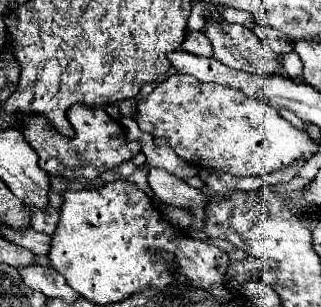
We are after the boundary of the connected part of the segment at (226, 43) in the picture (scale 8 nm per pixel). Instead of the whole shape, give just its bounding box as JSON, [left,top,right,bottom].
[203,18,277,74]

